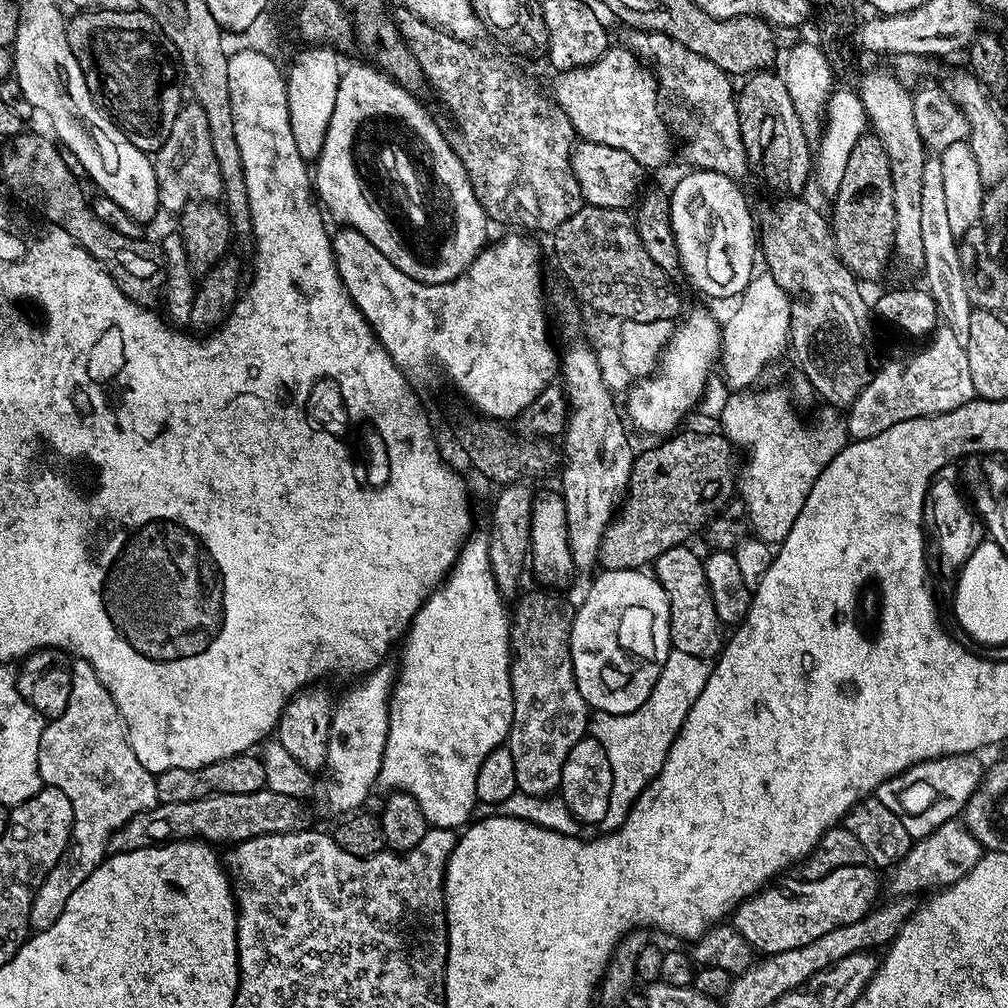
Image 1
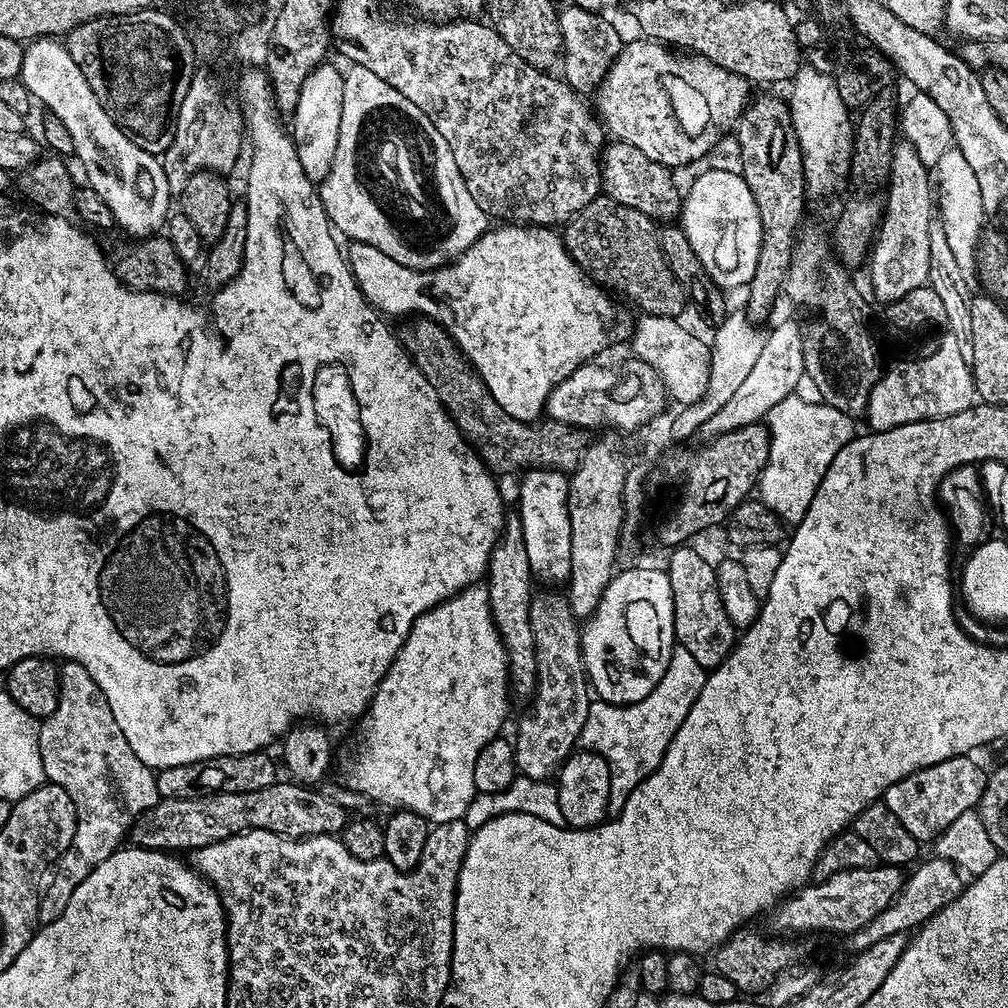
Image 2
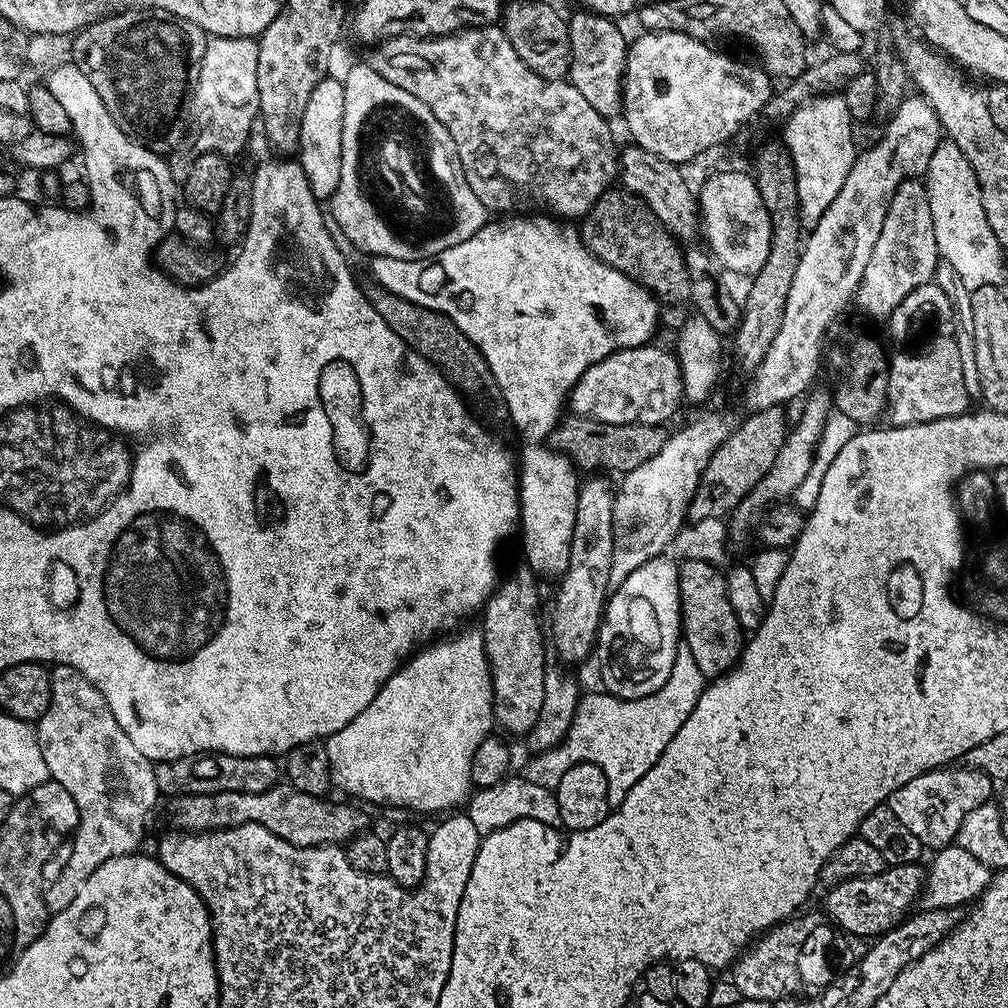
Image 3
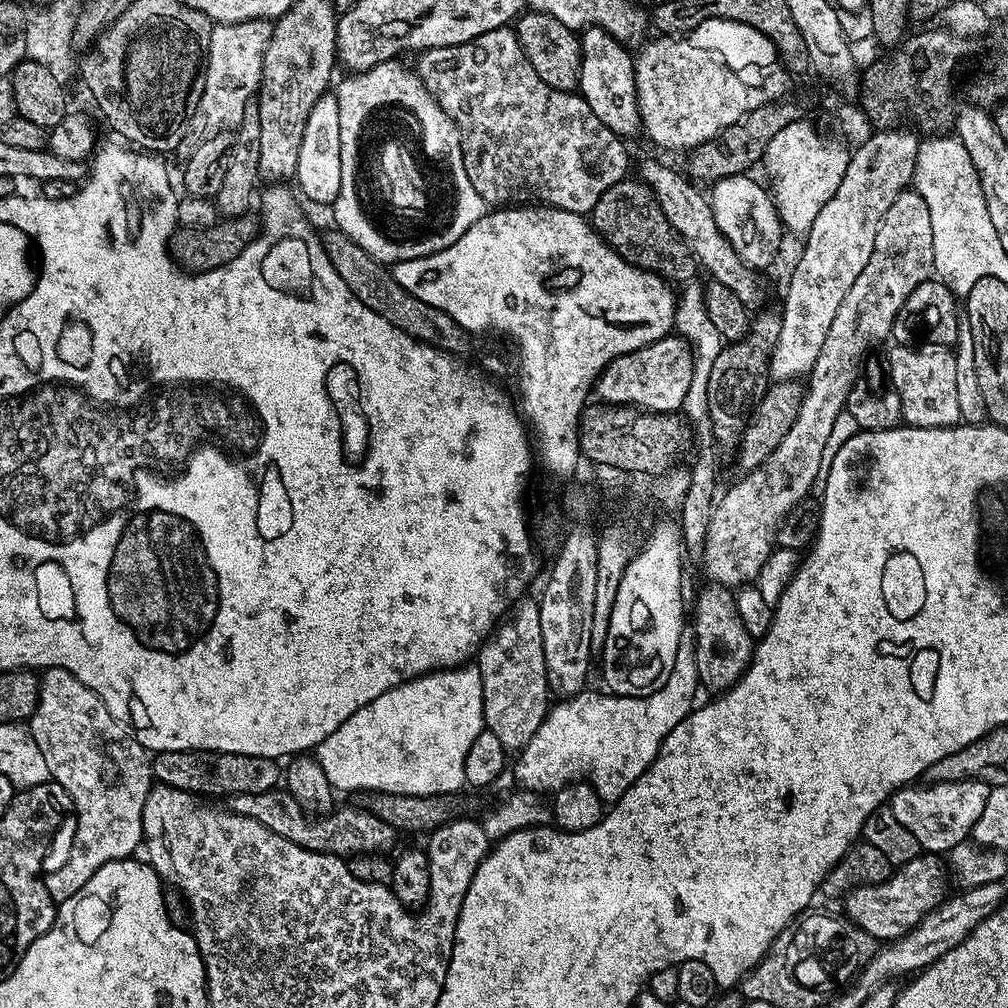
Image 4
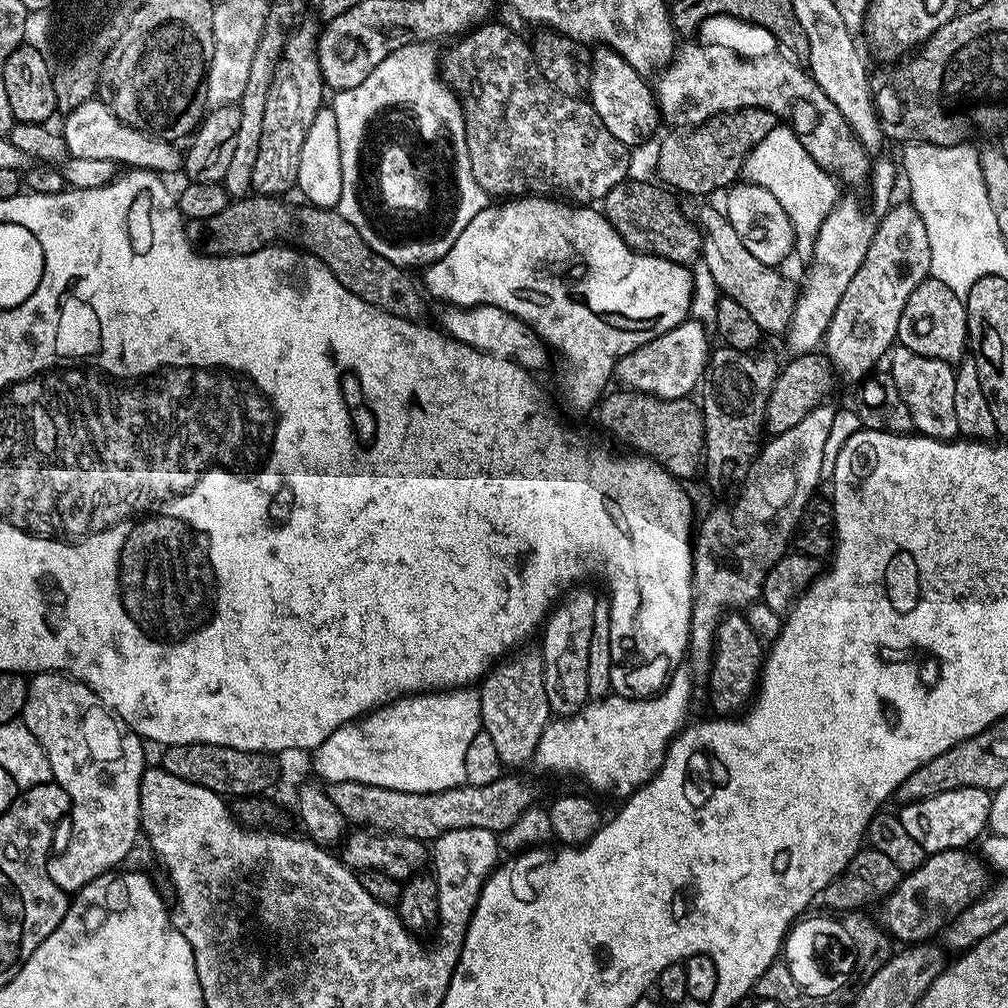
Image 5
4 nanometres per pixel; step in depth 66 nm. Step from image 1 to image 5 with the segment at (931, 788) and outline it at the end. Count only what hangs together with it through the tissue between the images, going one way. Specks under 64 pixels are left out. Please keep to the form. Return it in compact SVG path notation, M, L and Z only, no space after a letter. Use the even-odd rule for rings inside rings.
M959 788L910 802L899 809L902 826L918 841L925 854L946 850L967 849L985 835L990 818L992 792L987 788Z

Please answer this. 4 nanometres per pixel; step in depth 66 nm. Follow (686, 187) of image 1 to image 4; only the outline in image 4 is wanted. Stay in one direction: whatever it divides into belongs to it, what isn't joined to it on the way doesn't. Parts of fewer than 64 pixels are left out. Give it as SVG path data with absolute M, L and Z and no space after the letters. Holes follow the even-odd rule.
M751 175L731 176L715 181L711 185L710 203L712 217L718 226L721 236L727 240L730 247L750 267L757 270L768 268L776 260L776 251L780 248L780 213L769 189L764 188L756 180L751 180Z

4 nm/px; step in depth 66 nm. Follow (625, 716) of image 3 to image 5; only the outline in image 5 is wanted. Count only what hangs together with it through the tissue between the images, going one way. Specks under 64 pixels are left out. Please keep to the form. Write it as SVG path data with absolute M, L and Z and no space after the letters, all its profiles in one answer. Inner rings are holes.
M681 666L669 676L663 690L655 696L629 698L609 694L603 700L592 700L585 704L571 716L549 719L542 738L538 740L536 753L532 755L534 768L540 772L557 772L560 776L581 776L590 787L600 792L613 792L619 798L631 796L659 770L672 739L685 727L689 719L688 707L692 704L692 680L694 673L691 667Z

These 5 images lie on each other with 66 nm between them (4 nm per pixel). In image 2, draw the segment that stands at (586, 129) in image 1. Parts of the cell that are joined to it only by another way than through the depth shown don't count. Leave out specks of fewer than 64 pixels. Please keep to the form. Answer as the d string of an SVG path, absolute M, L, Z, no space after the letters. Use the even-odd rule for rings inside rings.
M639 39L632 40L629 44L627 41L621 47L616 60L600 81L599 88L595 89L595 115L613 141L630 143L635 149L642 150L646 158L658 162L669 170L682 167L711 150L722 133L731 129L739 120L750 103L750 81L737 72L731 72L729 68L719 68L704 56L677 54L671 47L655 40Z

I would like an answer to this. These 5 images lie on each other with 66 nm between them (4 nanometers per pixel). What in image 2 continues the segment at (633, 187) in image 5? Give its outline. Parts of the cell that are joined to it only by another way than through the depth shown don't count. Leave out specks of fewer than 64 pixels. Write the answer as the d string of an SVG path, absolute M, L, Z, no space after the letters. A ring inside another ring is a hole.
M601 194L563 225L562 235L566 250L576 259L577 264L594 274L597 281L605 285L612 284L611 291L617 297L625 296L634 307L641 308L641 313L650 316L683 317L684 307L689 307L690 304L688 293L674 278L664 252L660 249L658 228L653 217L642 214L642 210L622 206L622 202L614 202L608 196Z

